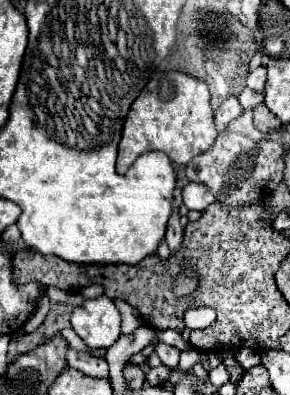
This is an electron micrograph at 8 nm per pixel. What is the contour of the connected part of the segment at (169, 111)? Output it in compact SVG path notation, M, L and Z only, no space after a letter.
M179 71L161 73L145 85L127 113L117 153L117 173L125 173L135 159L147 151L163 151L175 161L175 165L183 167L195 155L209 149L215 137L217 127L213 121L213 109L209 105L207 85Z

